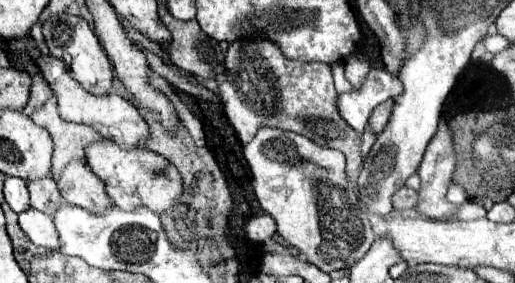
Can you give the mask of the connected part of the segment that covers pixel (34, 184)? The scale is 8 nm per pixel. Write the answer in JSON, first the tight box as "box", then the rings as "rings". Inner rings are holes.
{"box":[28,177,62,215],"rings":[[[52,177],[28,181],[28,191],[30,191],[30,205],[48,215],[62,203],[60,191]]]}

